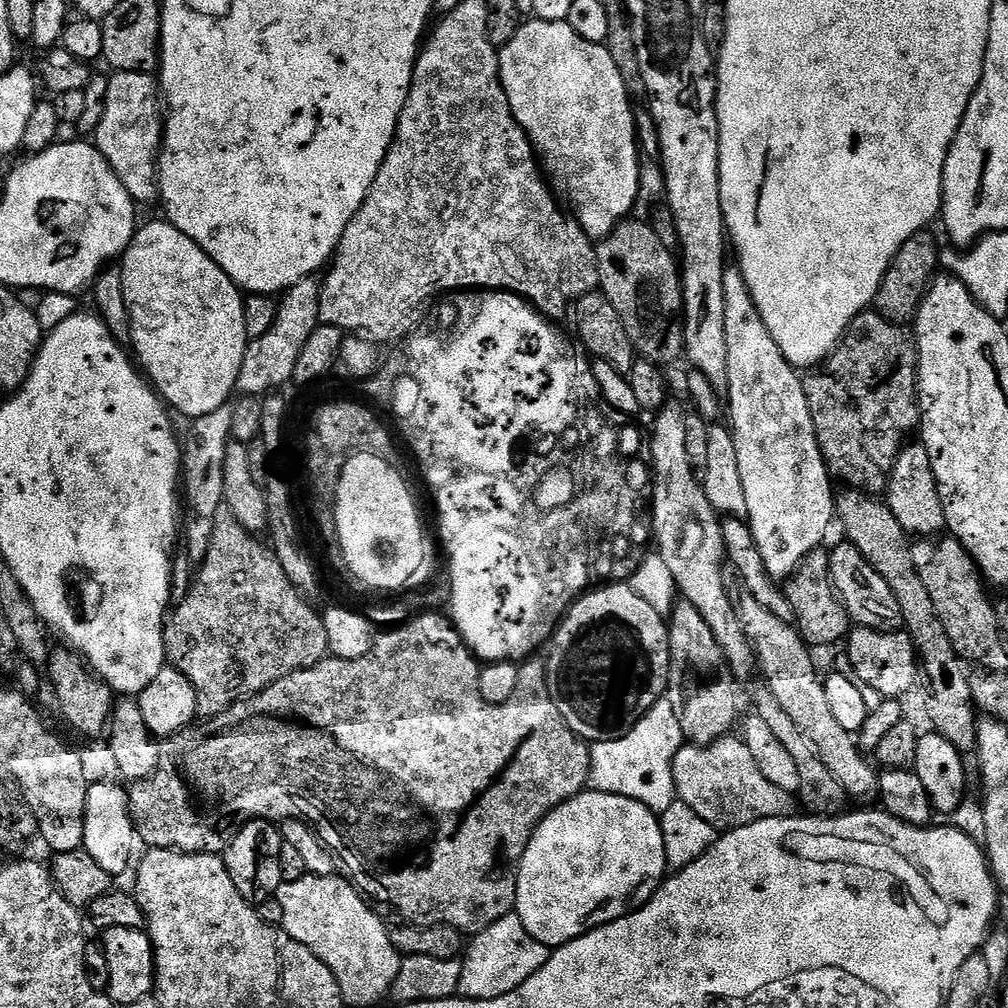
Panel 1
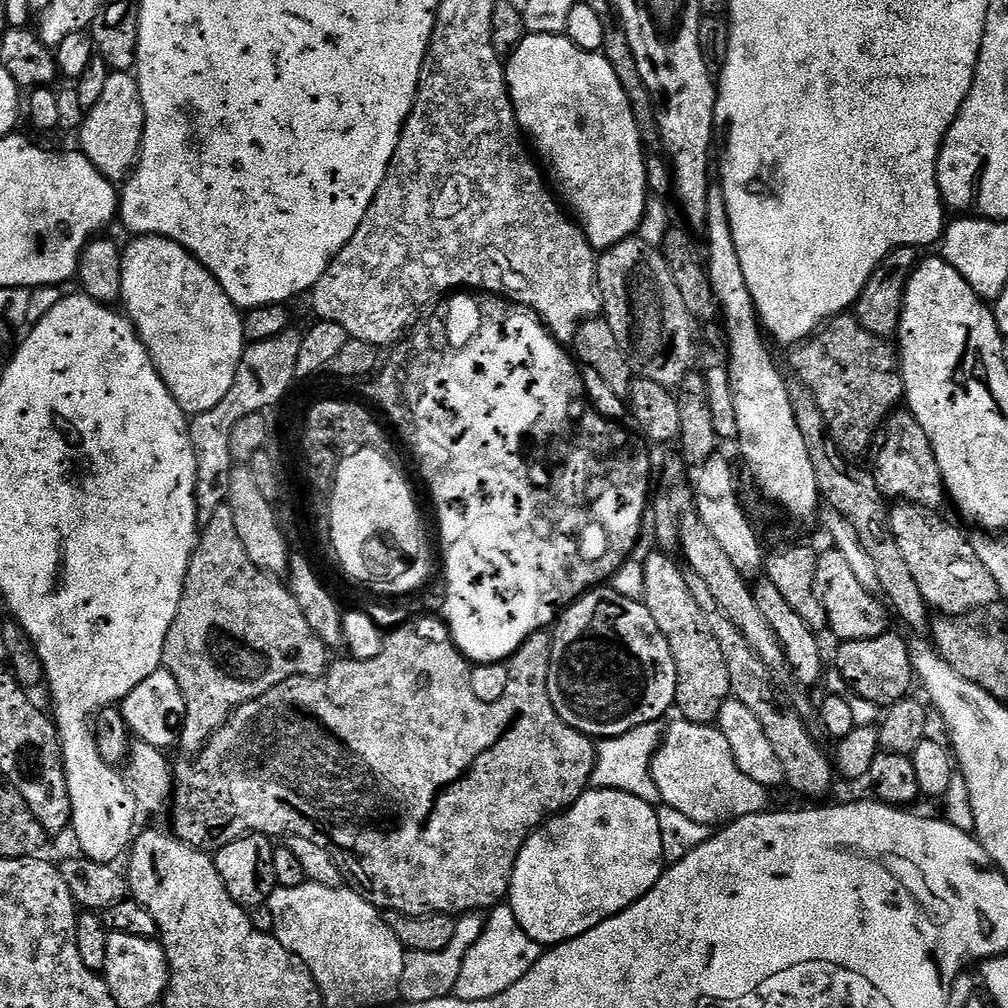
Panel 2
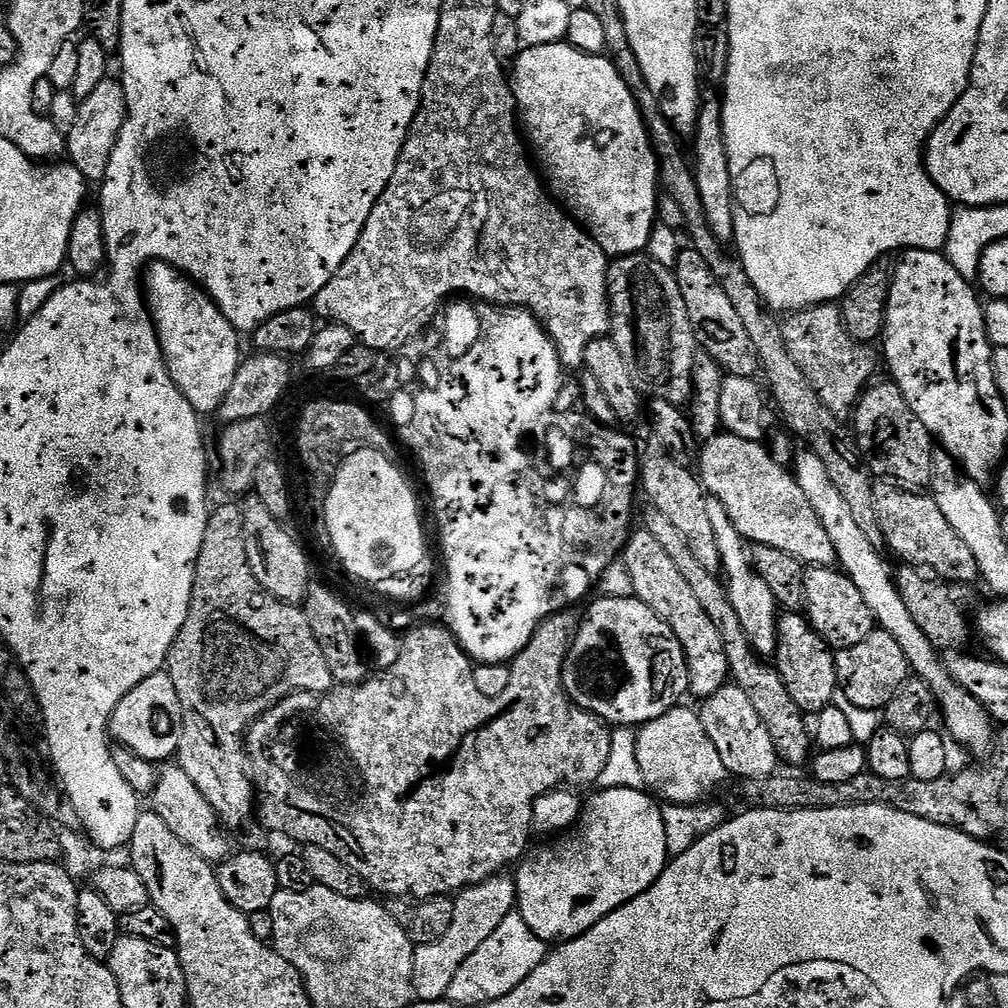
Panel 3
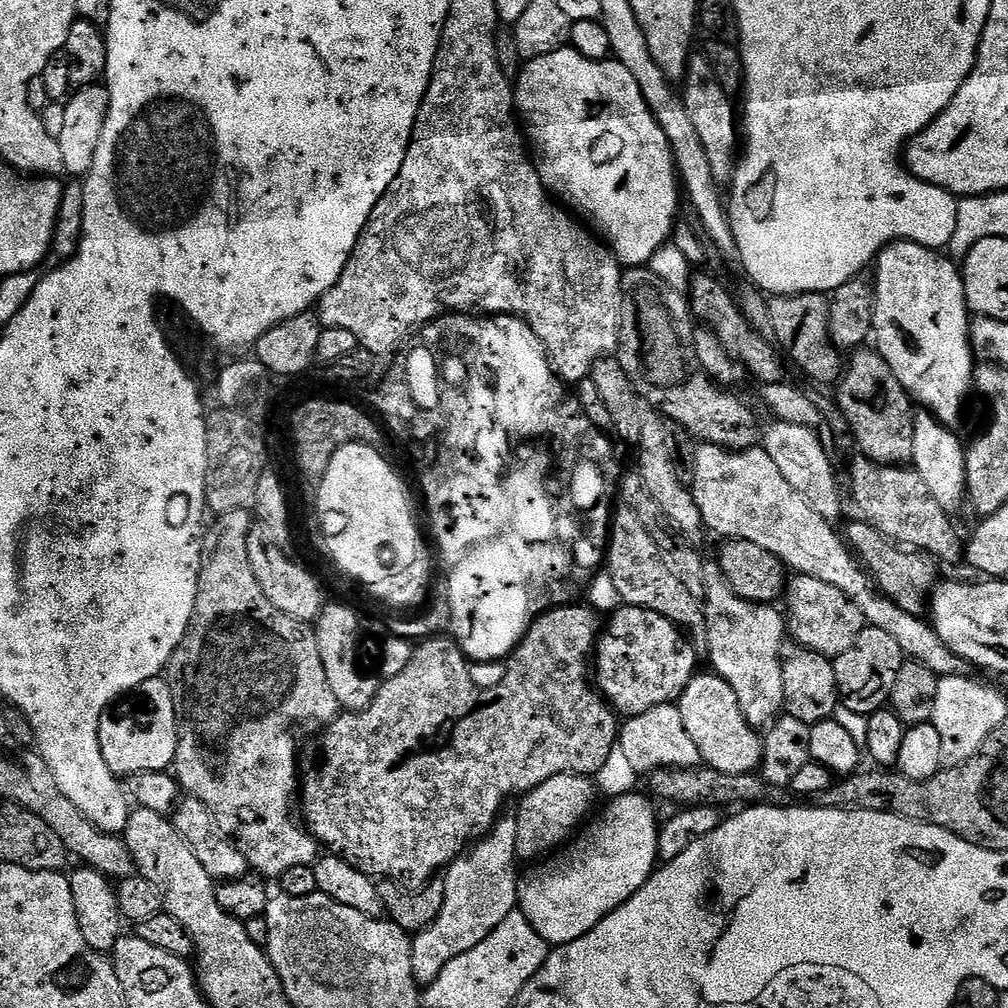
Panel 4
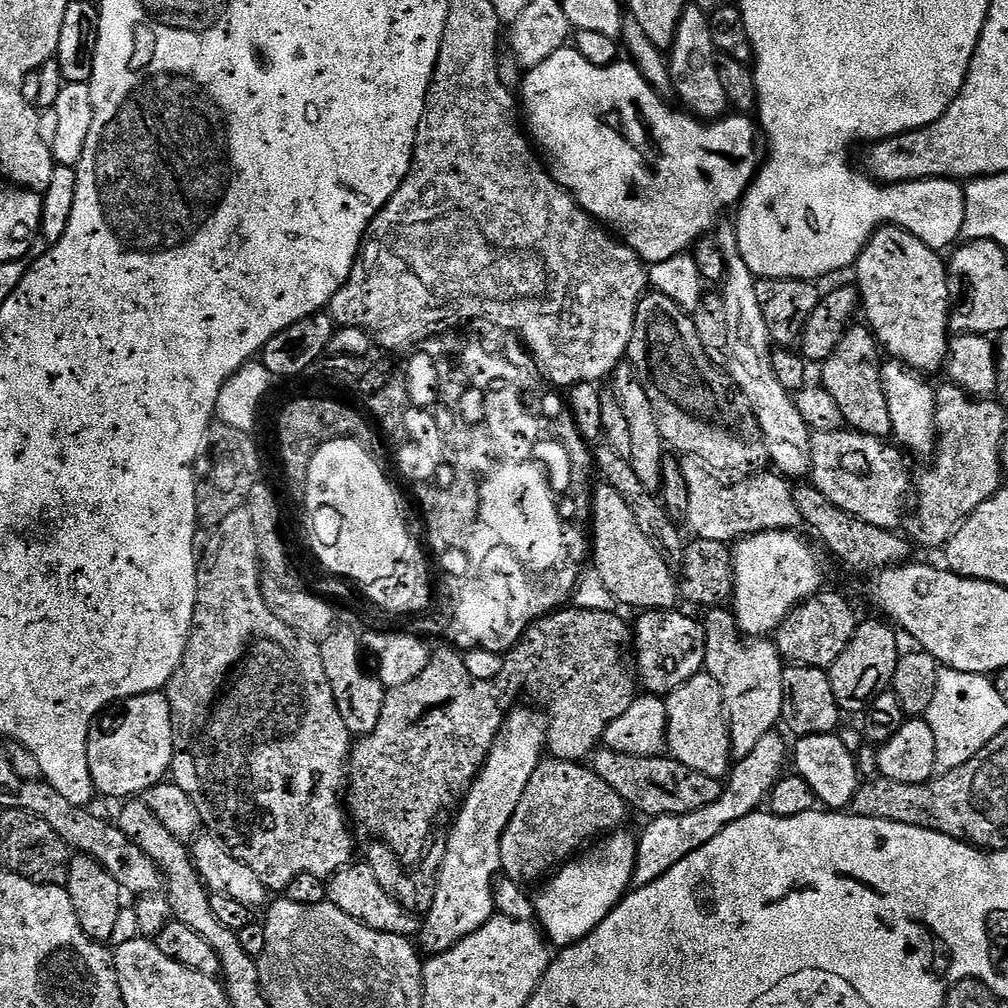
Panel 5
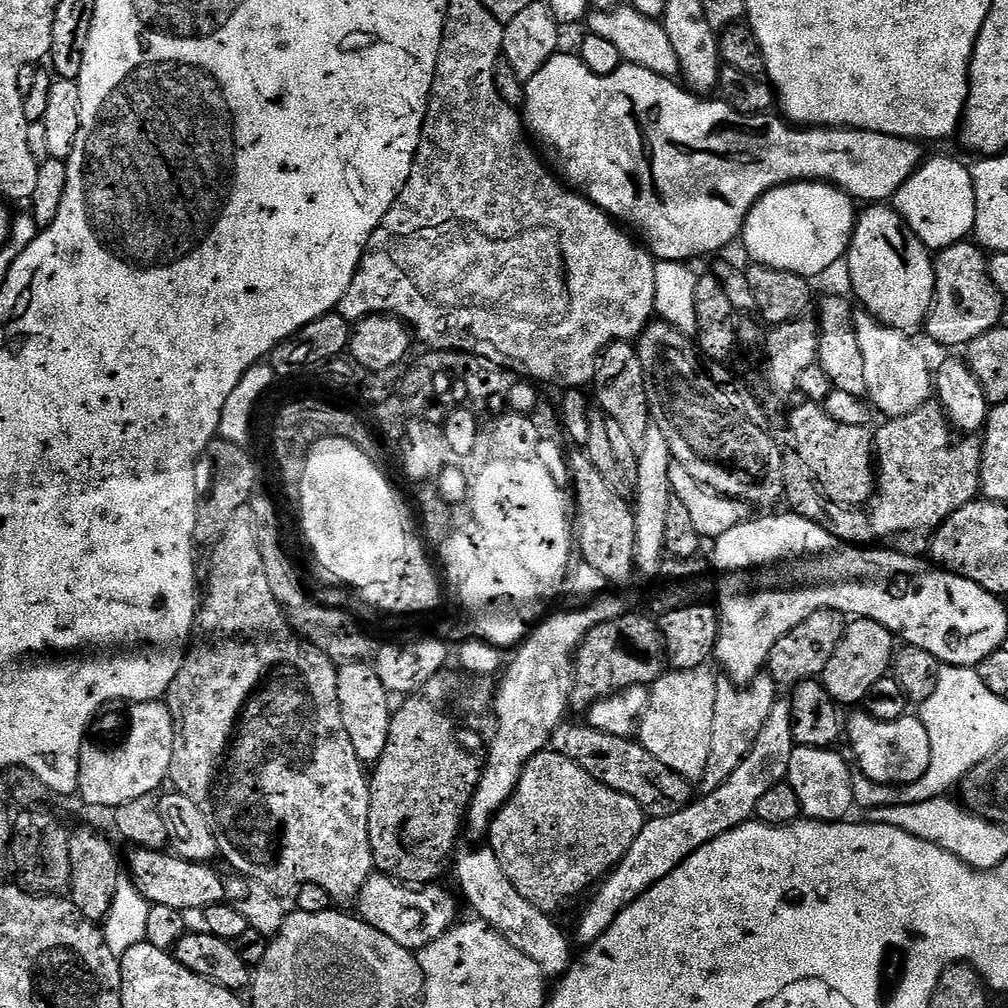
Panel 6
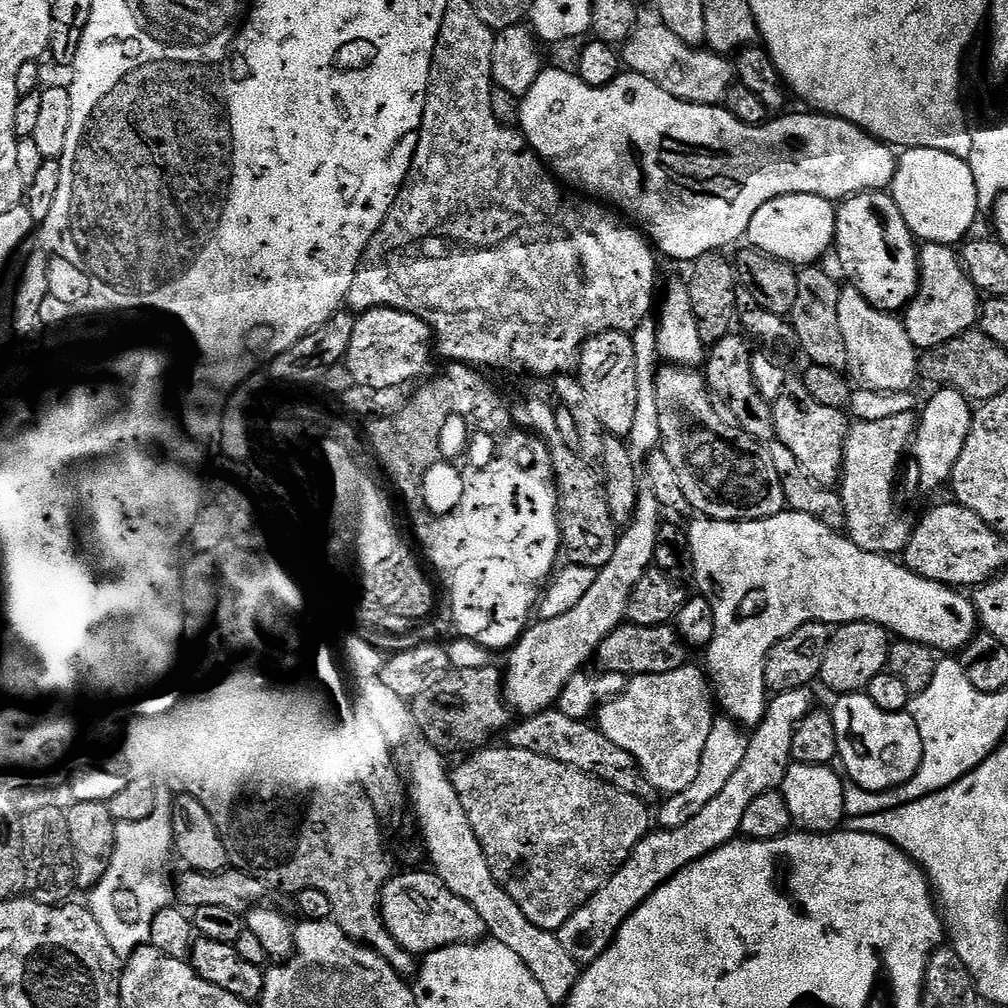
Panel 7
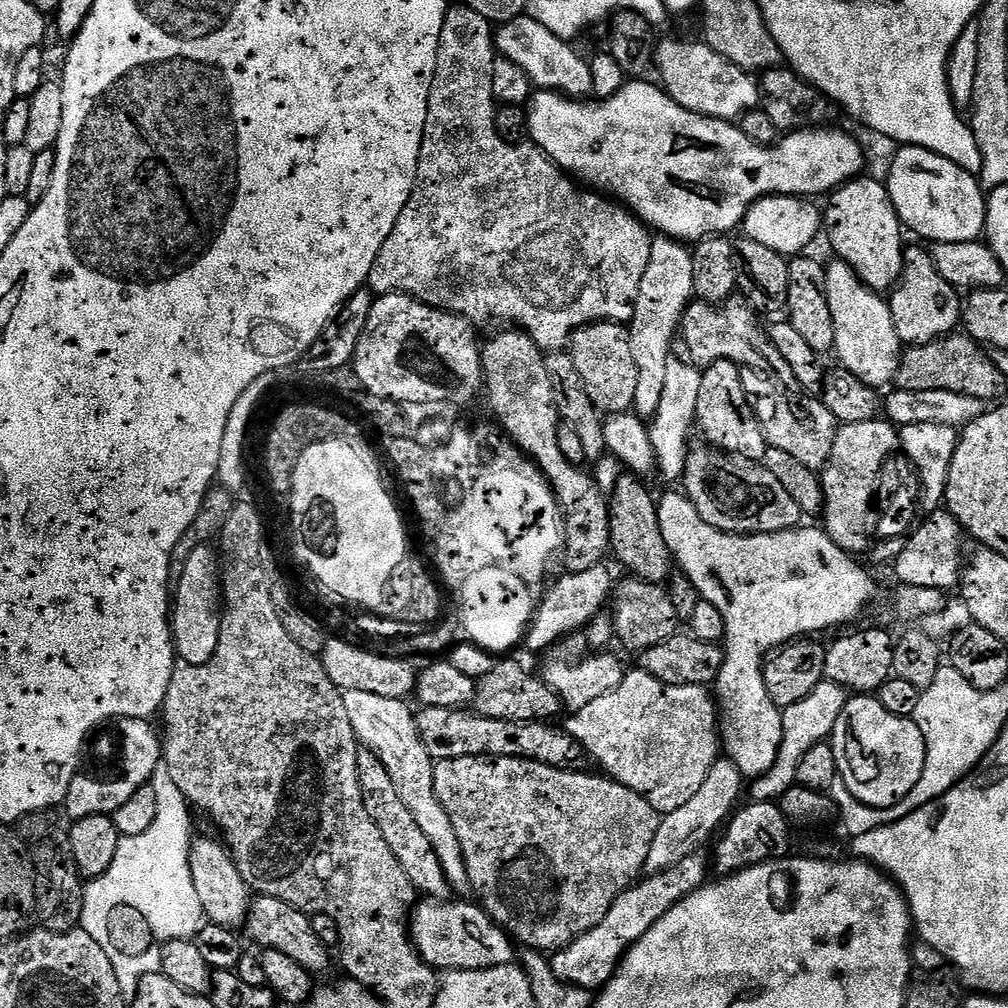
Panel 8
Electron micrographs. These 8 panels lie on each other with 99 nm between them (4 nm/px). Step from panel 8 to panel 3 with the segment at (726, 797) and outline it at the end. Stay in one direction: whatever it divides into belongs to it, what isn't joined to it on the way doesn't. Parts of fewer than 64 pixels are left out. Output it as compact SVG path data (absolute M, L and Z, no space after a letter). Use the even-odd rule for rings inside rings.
M719 502L709 503L708 509L710 527L714 529L714 542L718 542L722 583L728 592L730 606L734 608L734 614L738 614L738 622L742 622L742 630L746 630L746 638L757 656L775 657L778 605L774 598L774 590L770 590L770 586L766 586L766 582L762 582L762 578L757 574L752 564L752 553L746 547L744 536L738 532L734 522L730 522L730 514L726 514Z

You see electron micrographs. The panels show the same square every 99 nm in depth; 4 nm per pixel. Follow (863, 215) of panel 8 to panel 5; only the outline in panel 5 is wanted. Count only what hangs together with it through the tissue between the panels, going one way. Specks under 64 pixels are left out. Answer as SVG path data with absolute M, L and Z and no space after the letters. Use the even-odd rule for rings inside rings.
M885 226L868 239L854 265L854 284L859 291L862 312L868 315L867 327L872 329L876 343L888 352L893 361L906 364L914 372L929 374L945 367L950 343L950 297L948 269L940 261L941 253L926 246L902 226Z

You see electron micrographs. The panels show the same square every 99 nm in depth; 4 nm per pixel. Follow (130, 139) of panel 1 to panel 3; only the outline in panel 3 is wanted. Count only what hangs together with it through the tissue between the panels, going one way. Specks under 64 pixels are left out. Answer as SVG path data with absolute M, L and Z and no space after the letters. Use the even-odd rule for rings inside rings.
M115 79L103 80L94 89L94 94L79 101L80 108L74 126L66 133L67 159L75 168L82 170L84 179L89 182L103 181L110 156L116 149L120 131L124 126L124 119L128 116L123 83L119 79Z

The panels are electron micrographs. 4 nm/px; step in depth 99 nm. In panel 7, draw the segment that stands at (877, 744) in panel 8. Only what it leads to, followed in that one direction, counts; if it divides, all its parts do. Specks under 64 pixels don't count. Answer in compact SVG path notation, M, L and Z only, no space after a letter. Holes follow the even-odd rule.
M866 694L843 695L830 711L834 718L834 730L838 734L838 760L844 763L848 771L847 779L872 792L886 792L899 788L908 780L915 778L923 760L922 735L919 734L915 720L908 712L887 712L878 706Z

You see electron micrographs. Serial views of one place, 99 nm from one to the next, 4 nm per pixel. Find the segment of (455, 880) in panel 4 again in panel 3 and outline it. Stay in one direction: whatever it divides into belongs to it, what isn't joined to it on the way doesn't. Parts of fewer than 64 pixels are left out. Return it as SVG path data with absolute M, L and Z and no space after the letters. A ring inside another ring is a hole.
M511 875L491 876L486 882L464 889L454 899L454 922L450 930L438 938L438 942L417 944L412 949L414 974L412 975L412 995L420 1002L434 1002L447 997L454 974L462 967L462 962L502 926L502 918L509 916L516 908L516 881Z

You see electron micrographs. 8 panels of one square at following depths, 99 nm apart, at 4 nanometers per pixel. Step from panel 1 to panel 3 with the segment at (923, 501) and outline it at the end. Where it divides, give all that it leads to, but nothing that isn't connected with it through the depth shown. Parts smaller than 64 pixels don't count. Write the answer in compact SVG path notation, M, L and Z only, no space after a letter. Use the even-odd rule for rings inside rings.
M876 382L864 389L854 409L855 439L873 477L895 482L909 490L927 489L932 482L932 435L918 422L918 414L910 410L910 402L906 402L900 387L895 382L887 383Z

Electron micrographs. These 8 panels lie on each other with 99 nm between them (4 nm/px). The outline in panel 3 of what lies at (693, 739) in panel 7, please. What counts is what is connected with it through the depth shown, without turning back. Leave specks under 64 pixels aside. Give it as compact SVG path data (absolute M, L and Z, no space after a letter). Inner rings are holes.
M726 686L713 696L707 697L698 708L698 715L710 742L714 742L714 750L722 758L722 766L733 777L740 780L771 776L778 768L778 757L774 741L770 738L766 726L762 726L762 718L754 710L750 698L741 688Z

